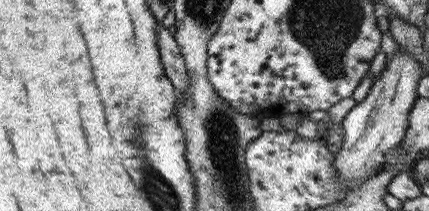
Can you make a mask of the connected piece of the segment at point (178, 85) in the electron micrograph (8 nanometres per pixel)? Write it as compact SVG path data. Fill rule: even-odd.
M161 22L156 23L156 45L166 77L171 81L174 89L182 94L182 91L186 91L186 87L188 87L188 74L186 74L184 58L179 52L173 35Z

